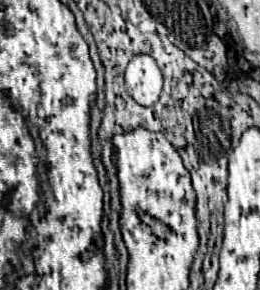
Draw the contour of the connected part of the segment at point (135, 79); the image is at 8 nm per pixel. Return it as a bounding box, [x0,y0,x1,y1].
[126,53,162,105]

